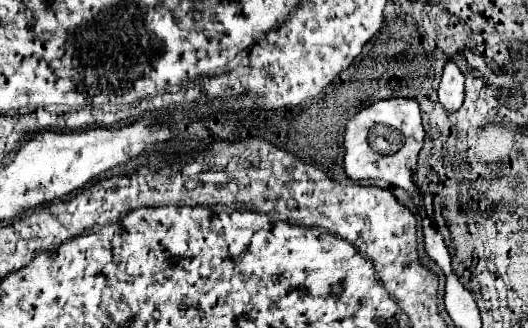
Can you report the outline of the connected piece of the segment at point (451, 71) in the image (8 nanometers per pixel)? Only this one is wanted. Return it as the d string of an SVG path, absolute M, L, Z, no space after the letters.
M449 60L443 68L443 76L439 84L439 102L445 106L447 112L459 110L463 102L463 84L465 84L465 76L457 68L457 64Z

